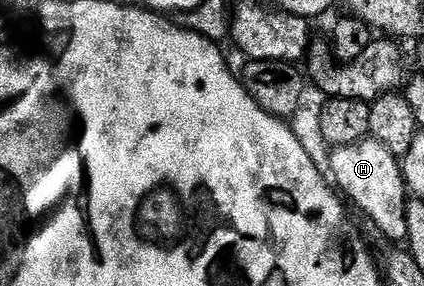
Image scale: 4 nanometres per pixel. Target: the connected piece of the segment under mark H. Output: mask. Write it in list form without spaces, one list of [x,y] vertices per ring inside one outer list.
[[[373,139],[357,141],[355,145],[339,145],[331,153],[334,154],[330,157],[329,176],[333,184],[348,198],[349,204],[355,210],[358,208],[390,243],[405,242],[408,235],[408,190],[402,178],[399,158],[394,157],[392,151],[384,147],[384,143]]]

